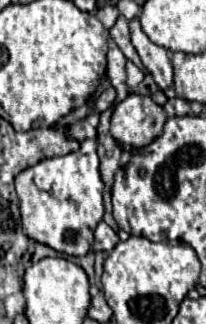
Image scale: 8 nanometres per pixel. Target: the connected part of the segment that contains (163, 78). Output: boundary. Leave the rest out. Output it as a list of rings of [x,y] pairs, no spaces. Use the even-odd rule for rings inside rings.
[[[139,18],[129,20],[129,30],[131,30],[131,42],[133,42],[143,66],[151,72],[151,76],[155,78],[155,82],[161,90],[169,88],[173,84],[173,68],[171,68],[169,52],[163,46],[153,44],[145,36],[145,32],[139,26]]]

